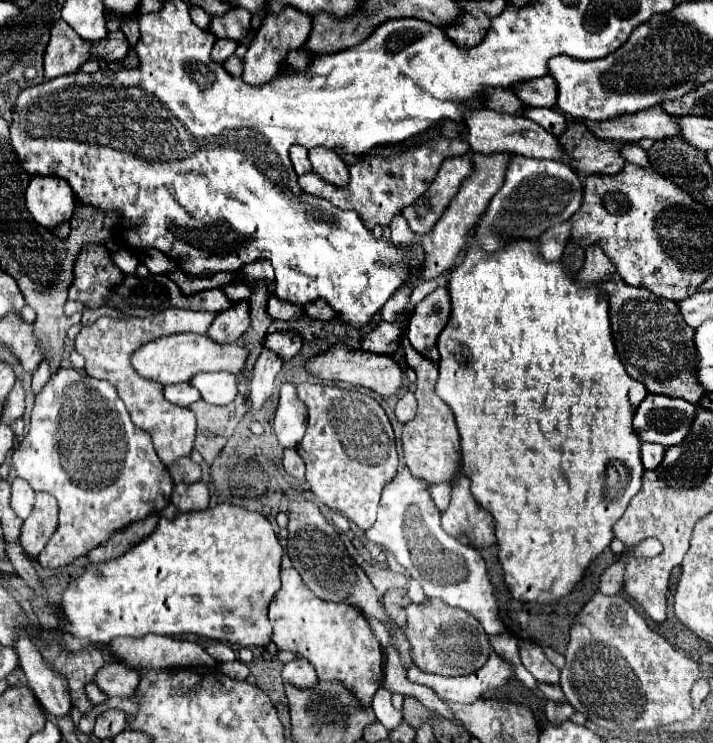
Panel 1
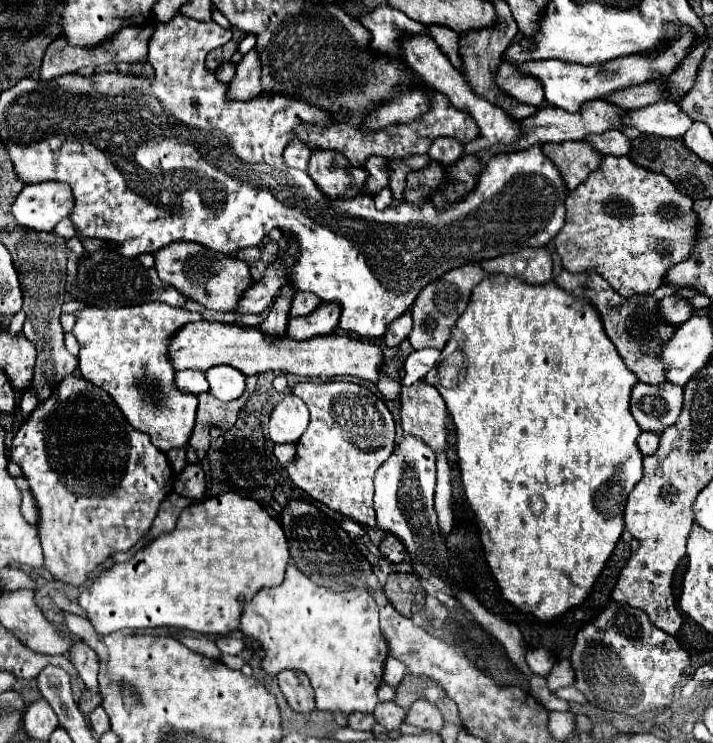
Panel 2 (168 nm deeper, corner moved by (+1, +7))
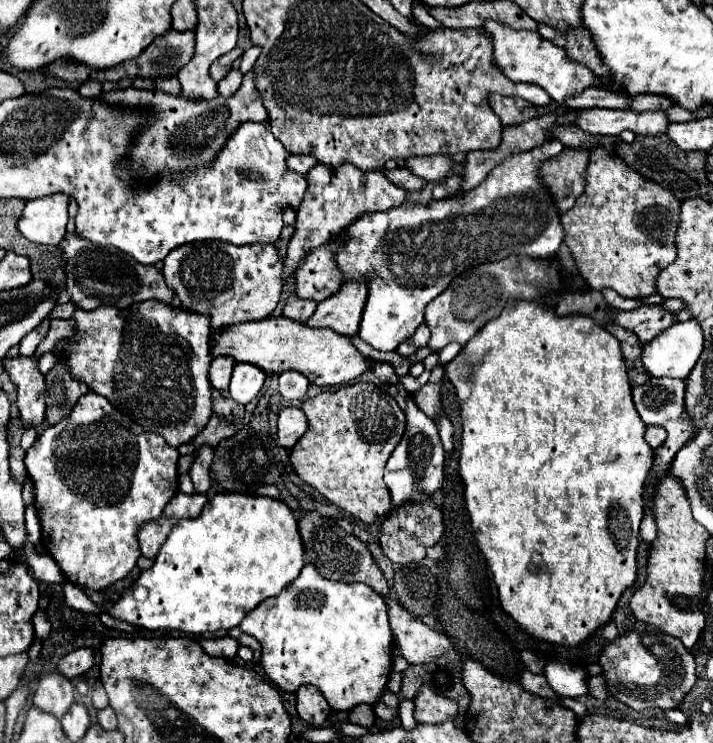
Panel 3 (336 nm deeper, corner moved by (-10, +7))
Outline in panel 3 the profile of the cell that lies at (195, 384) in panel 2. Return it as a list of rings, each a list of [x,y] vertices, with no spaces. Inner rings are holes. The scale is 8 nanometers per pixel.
[[[214,357],[212,359],[210,371],[208,371],[208,379],[210,379],[210,385],[214,389],[222,389],[222,391],[228,389],[232,365],[234,365],[232,357]]]

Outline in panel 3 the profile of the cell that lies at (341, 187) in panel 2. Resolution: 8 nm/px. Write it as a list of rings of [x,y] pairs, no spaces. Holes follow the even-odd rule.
[[[316,165],[306,175],[306,181],[308,191],[296,213],[296,231],[288,243],[284,257],[284,279],[290,279],[296,273],[296,265],[300,265],[302,257],[306,257],[312,249],[326,245],[332,237],[340,235],[344,227],[348,227],[356,217],[368,211],[388,211],[390,207],[402,205],[406,197],[406,191],[392,185],[392,181],[388,181],[382,171],[366,173],[354,165],[338,165],[336,169],[332,169],[332,165]]]

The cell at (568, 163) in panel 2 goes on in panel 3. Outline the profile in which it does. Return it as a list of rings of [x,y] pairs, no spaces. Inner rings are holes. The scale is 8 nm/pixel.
[[[566,147],[560,155],[540,165],[540,175],[550,185],[552,197],[562,213],[568,211],[576,203],[576,197],[580,197],[580,193],[586,189],[584,173],[588,169],[588,161],[588,149]]]

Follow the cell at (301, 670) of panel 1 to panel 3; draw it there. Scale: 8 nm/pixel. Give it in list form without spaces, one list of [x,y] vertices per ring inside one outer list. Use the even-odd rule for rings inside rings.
[[[302,685],[296,691],[296,711],[310,725],[322,725],[330,715],[324,695],[312,685]]]

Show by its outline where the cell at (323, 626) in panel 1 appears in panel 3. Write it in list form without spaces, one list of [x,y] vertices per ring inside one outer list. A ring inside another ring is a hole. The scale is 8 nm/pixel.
[[[304,565],[300,577],[286,585],[278,597],[262,601],[240,623],[242,633],[256,637],[262,645],[262,667],[272,683],[284,691],[296,691],[300,685],[314,685],[326,697],[330,709],[350,711],[356,705],[376,705],[392,673],[394,637],[388,625],[384,599],[364,583],[340,583],[324,579],[314,565]]]

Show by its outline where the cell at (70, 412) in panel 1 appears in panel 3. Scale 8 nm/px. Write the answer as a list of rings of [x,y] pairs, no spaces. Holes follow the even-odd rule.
[[[94,391],[80,397],[76,409],[64,421],[38,433],[34,445],[26,451],[24,465],[36,487],[34,507],[42,525],[42,543],[58,563],[66,581],[84,589],[102,591],[132,571],[142,555],[136,537],[140,527],[156,521],[178,491],[178,457],[178,449],[170,447],[164,437],[146,433],[142,425],[128,419],[106,397]]]

